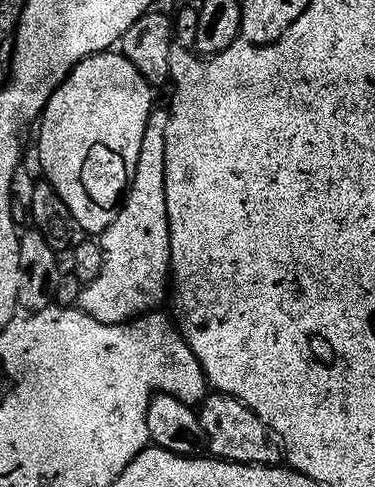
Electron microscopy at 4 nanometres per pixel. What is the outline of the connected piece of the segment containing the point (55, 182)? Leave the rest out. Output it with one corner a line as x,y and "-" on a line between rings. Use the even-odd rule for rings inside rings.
100,53
90,55
88,59
82,61
69,72
65,82
60,85
53,93
53,97
47,102
47,108
43,111
39,127
39,163
43,166
46,182
53,185
53,189
57,189
57,193
61,193
61,201
65,201
65,205
69,205
69,213
73,220
74,226
79,227
91,237
102,236
104,231
109,229
109,225
113,225
115,216
118,215
120,206
131,189
131,179
137,173
137,161
141,158
141,141
145,141
145,129
151,120
151,112
156,110
157,103
153,96
153,88
151,84
145,81
145,77
141,77
141,73
137,73
137,65
133,65
133,61
129,61
122,53

